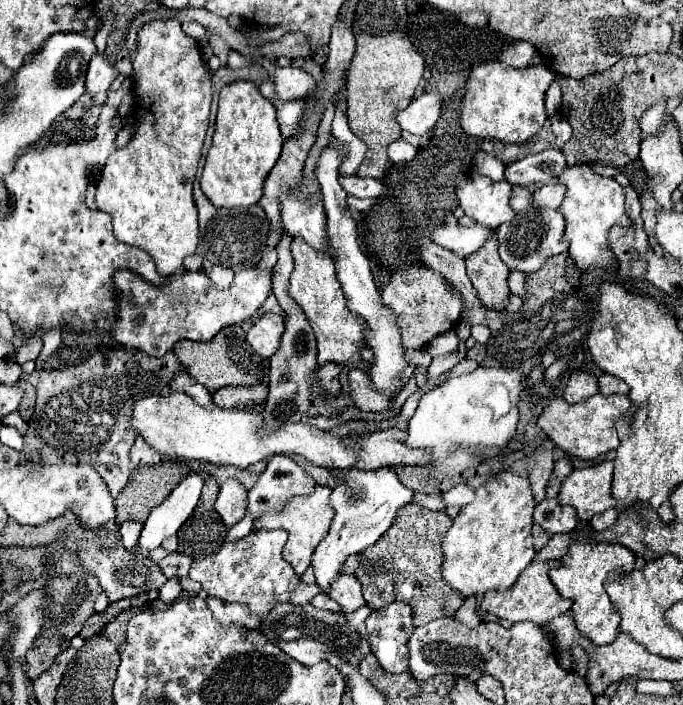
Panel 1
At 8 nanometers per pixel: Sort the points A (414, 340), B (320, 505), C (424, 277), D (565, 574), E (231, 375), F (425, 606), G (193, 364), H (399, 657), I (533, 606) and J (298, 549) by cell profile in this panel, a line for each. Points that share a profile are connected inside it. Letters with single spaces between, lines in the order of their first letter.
A C
B J
D
E G
F
H
I

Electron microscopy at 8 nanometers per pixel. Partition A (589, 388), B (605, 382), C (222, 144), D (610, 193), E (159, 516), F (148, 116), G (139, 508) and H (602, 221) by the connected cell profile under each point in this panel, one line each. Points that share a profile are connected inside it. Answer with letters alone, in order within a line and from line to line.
A
B
C
D H
E
F
G

